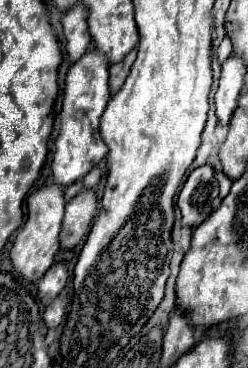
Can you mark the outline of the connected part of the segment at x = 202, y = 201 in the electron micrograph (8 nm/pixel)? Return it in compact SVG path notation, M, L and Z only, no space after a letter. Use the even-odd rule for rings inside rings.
M204 164L190 172L180 196L178 208L182 212L182 224L196 228L212 212L212 200L218 196L218 182L214 178L214 168Z

